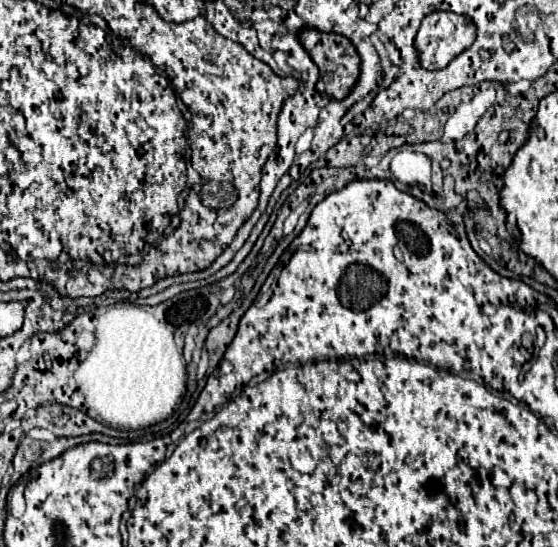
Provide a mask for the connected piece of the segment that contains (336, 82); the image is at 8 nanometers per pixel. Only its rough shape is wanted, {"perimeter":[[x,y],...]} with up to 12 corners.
{"perimeter":[[314,29],[300,33],[320,69],[316,89],[348,97],[362,65],[350,39]]}

